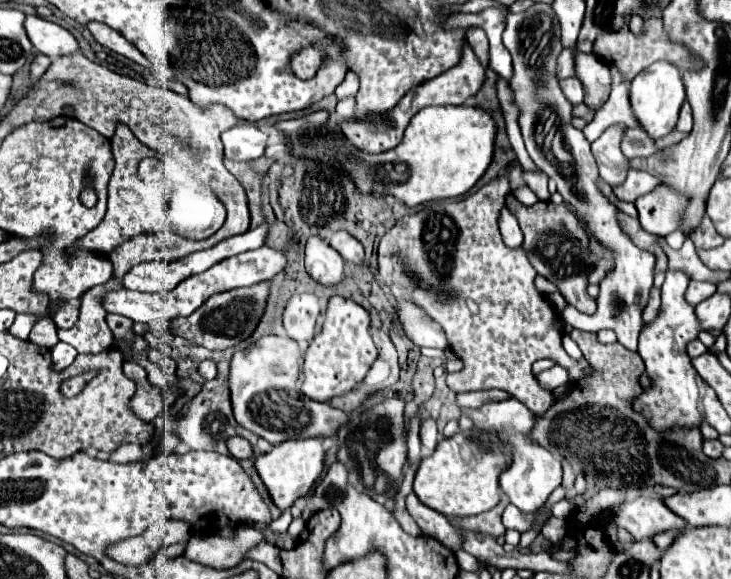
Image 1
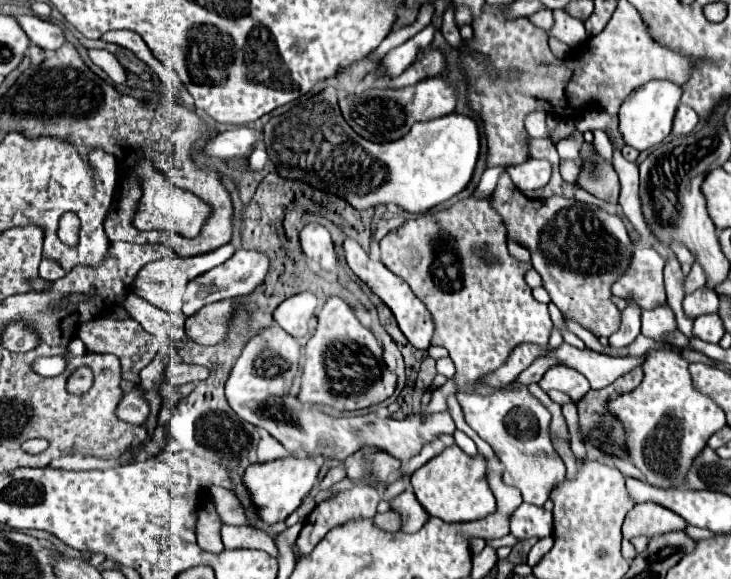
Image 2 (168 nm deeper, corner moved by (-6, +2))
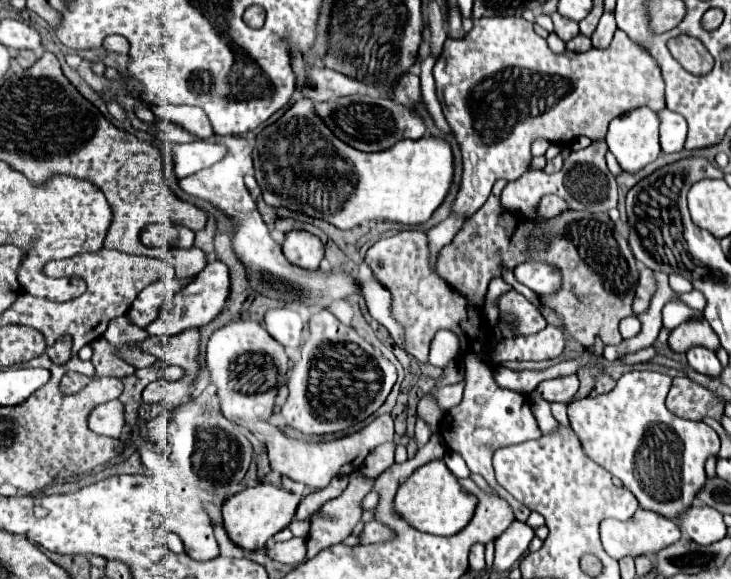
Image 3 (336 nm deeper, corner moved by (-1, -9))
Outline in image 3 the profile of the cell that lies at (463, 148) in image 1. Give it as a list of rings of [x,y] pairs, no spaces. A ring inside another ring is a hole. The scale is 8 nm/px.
[[[298,99],[276,123],[264,127],[256,135],[254,145],[256,181],[262,189],[264,201],[274,207],[288,207],[310,217],[324,219],[338,229],[352,229],[364,221],[388,219],[402,225],[420,225],[442,205],[454,179],[452,147],[442,137],[426,135],[422,139],[402,139],[394,147],[378,153],[362,153],[342,143],[314,111],[312,99]]]

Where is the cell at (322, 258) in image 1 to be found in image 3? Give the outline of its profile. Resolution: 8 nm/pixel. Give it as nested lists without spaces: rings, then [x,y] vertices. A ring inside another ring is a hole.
[[[308,231],[286,233],[286,243],[282,249],[288,261],[302,269],[318,269],[320,261],[324,259],[324,243]]]

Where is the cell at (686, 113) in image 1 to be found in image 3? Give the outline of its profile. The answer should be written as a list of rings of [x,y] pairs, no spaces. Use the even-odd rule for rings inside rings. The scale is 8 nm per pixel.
[[[662,109],[658,111],[660,117],[660,147],[664,153],[674,153],[684,147],[686,141],[686,119],[682,115]]]

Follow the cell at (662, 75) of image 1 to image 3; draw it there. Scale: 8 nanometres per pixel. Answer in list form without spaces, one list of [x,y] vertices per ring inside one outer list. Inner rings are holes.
[[[638,107],[626,115],[620,115],[610,121],[608,135],[606,135],[608,149],[618,159],[620,167],[628,173],[636,173],[648,163],[652,163],[660,155],[660,143],[658,143],[658,115],[650,107]]]

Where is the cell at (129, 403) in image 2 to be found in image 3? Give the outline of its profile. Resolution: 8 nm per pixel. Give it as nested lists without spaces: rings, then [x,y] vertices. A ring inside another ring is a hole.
[[[108,401],[98,405],[90,417],[88,417],[88,425],[94,433],[98,435],[106,435],[106,437],[120,437],[124,427],[126,427],[126,419],[124,419],[124,405],[122,401]]]

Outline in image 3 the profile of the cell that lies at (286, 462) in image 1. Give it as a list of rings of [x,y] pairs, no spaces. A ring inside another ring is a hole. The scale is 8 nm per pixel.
[[[258,483],[236,495],[230,495],[224,501],[224,507],[222,507],[224,527],[236,545],[250,549],[250,551],[262,549],[272,535],[276,535],[278,531],[282,531],[284,527],[290,525],[300,499],[302,499],[302,495],[290,493],[276,483]]]

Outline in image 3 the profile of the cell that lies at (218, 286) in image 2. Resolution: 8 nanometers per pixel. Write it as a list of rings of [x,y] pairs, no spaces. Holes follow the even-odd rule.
[[[220,261],[208,263],[196,275],[196,279],[182,289],[180,295],[182,295],[182,301],[164,303],[160,317],[146,327],[148,335],[178,335],[190,327],[202,327],[202,325],[210,323],[218,313],[222,313],[222,309],[226,307],[228,297],[230,297],[230,271],[228,271],[228,267]]]

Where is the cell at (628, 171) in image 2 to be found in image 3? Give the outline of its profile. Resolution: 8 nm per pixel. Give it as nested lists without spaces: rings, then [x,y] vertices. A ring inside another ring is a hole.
[[[482,17],[472,19],[472,31],[462,39],[446,39],[442,53],[434,65],[436,95],[444,117],[458,139],[464,159],[464,173],[458,197],[452,205],[454,213],[472,215],[488,199],[494,181],[514,181],[529,169],[532,160],[531,145],[536,137],[552,143],[570,143],[574,137],[590,137],[604,141],[608,123],[636,107],[652,107],[660,111],[664,103],[664,79],[658,63],[634,43],[624,31],[616,29],[612,43],[606,49],[590,49],[586,53],[564,51],[554,55],[546,39],[536,35],[534,25],[522,17]]]

